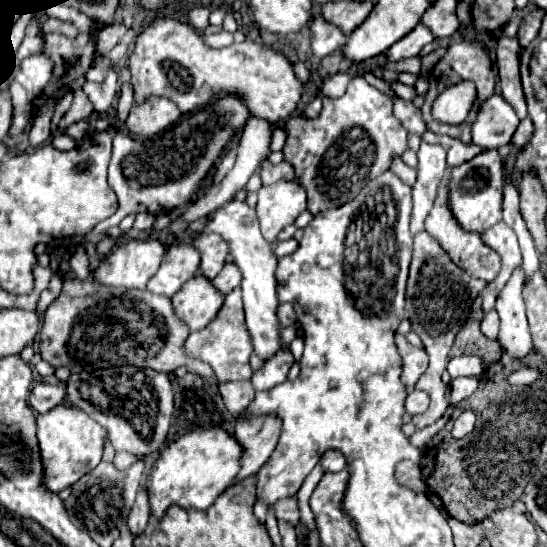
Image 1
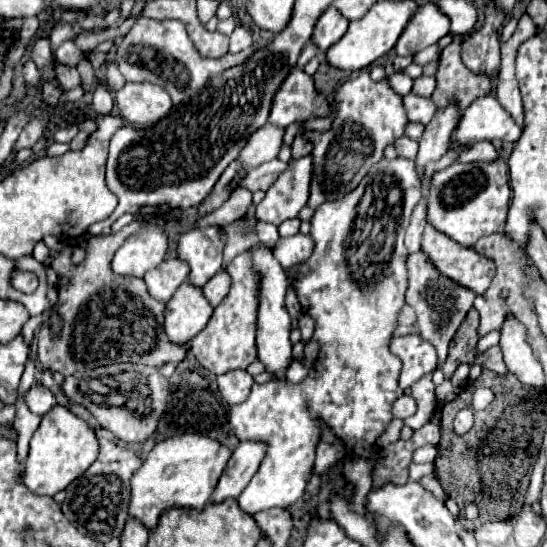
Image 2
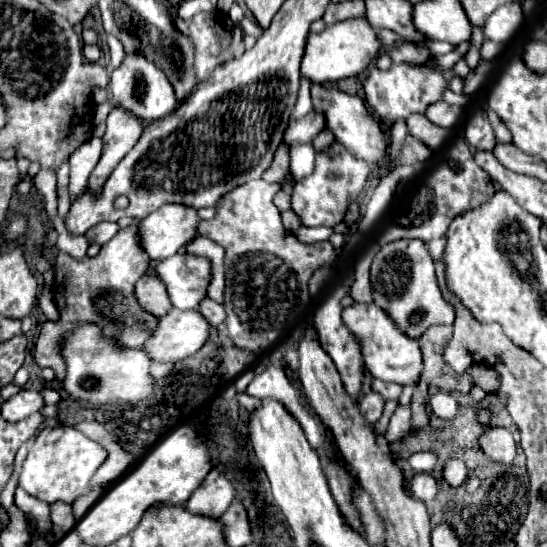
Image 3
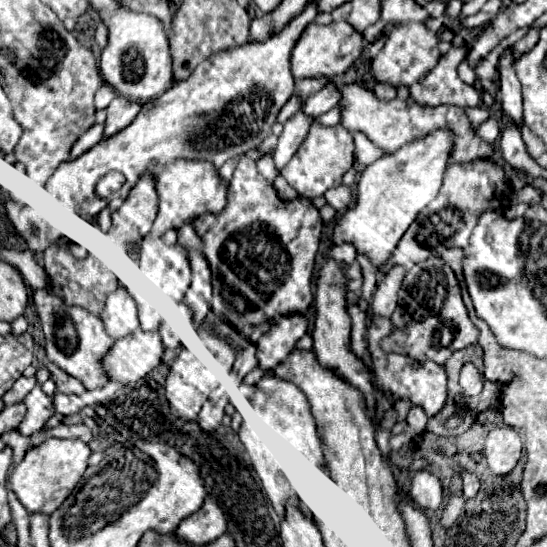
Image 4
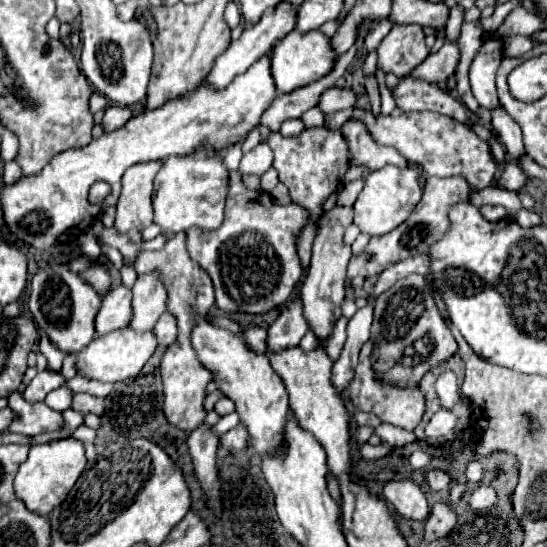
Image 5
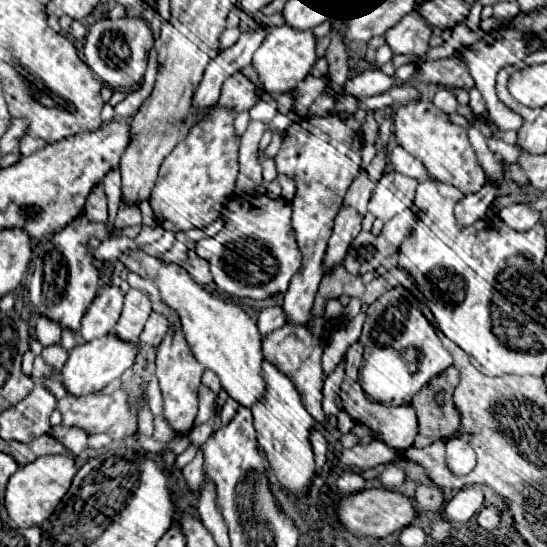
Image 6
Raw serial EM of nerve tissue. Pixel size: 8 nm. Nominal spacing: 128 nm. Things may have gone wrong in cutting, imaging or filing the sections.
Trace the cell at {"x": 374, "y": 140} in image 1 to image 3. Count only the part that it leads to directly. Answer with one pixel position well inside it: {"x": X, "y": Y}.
{"x": 389, "y": 96}

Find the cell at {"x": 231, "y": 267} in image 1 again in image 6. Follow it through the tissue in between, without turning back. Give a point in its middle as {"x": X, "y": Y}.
{"x": 157, "y": 328}

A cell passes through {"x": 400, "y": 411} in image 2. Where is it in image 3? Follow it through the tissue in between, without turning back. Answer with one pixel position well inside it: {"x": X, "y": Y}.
{"x": 373, "y": 405}

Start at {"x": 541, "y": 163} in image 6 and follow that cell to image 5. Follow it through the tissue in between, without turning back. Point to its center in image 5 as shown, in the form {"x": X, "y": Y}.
{"x": 506, "y": 127}

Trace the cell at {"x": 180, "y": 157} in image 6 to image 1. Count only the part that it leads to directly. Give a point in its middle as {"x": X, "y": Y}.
{"x": 133, "y": 266}

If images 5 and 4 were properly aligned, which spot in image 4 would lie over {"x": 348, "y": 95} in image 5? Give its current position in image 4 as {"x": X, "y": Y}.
{"x": 353, "y": 89}

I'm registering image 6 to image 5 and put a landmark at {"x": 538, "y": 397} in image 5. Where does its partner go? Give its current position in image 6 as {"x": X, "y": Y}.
{"x": 541, "y": 405}

